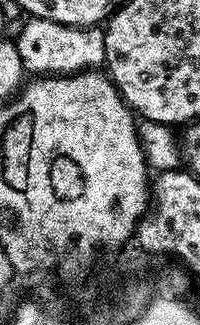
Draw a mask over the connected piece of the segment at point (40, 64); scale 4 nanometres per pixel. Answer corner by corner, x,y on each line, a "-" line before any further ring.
27,19
22,33
16,36
20,58
30,74
73,74
83,70
98,70
105,65
105,31
98,26
82,27
61,24
55,20

